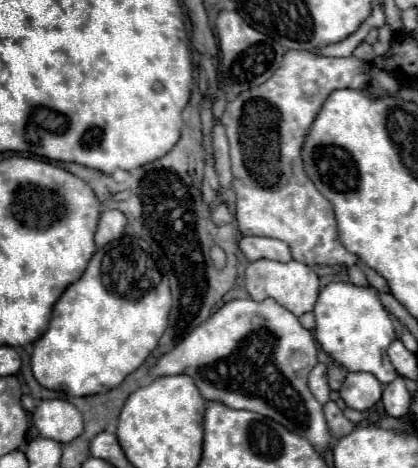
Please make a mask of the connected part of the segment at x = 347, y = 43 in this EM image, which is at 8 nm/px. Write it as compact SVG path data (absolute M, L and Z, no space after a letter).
M365 22L355 33L339 43L322 48L318 51L318 54L327 57L349 57L352 55L355 48L365 40L365 37L369 32L363 25L365 25Z

